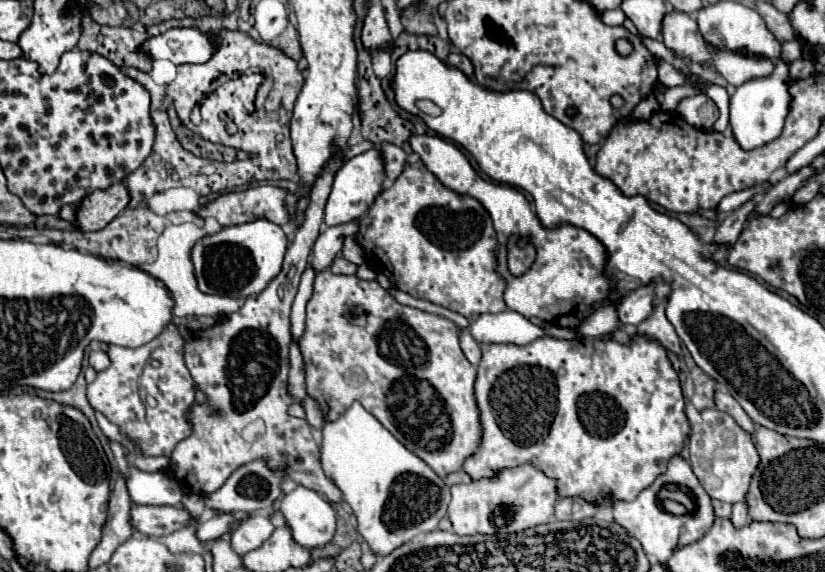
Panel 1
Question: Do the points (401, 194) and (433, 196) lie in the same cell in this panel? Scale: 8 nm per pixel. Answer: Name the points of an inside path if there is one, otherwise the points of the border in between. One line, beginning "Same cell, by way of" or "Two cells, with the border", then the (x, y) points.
Same cell, by way of (417, 198)

